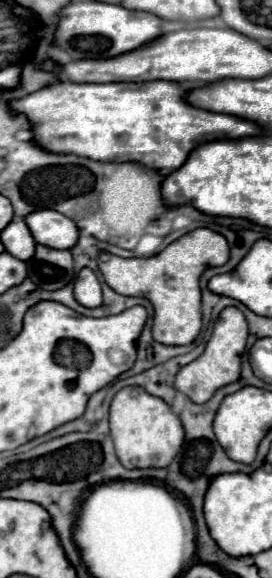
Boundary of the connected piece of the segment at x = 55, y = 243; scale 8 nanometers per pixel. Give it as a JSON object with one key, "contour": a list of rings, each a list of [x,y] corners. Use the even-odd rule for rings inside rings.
{"contour":[[[54,209],[30,213],[24,221],[40,245],[48,245],[52,249],[72,249],[78,243],[76,223]]]}

